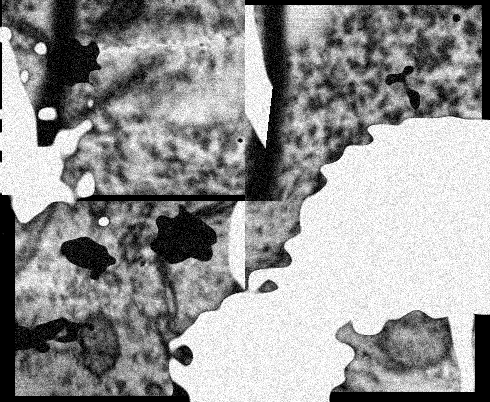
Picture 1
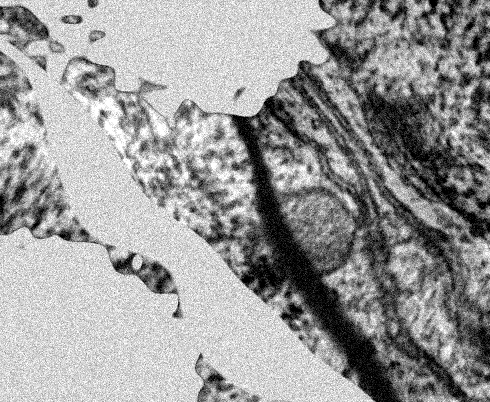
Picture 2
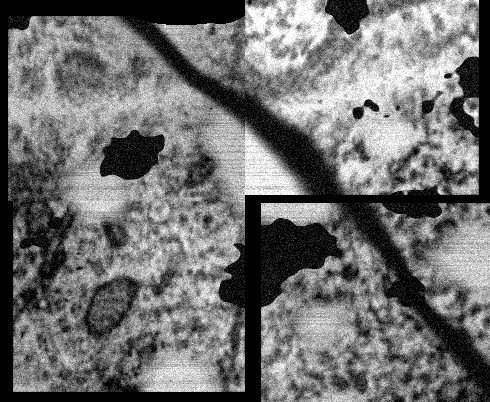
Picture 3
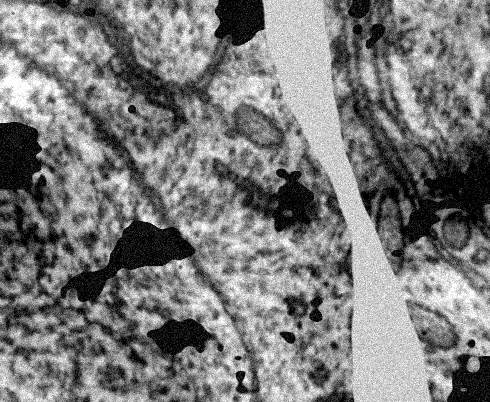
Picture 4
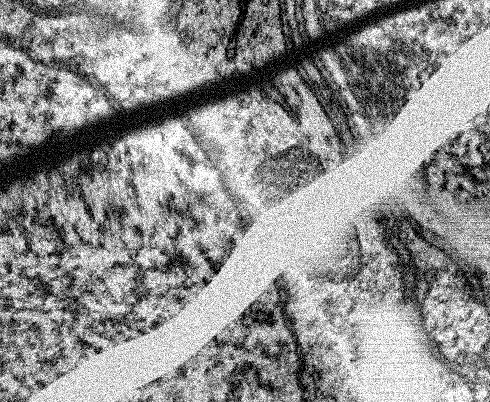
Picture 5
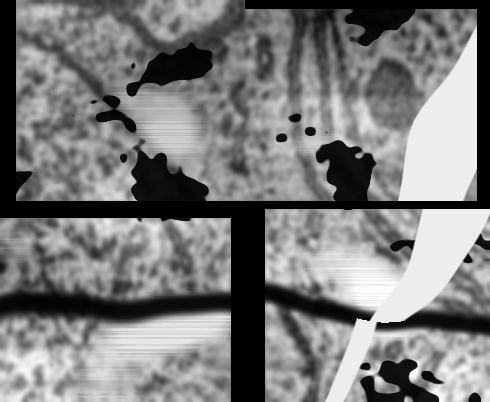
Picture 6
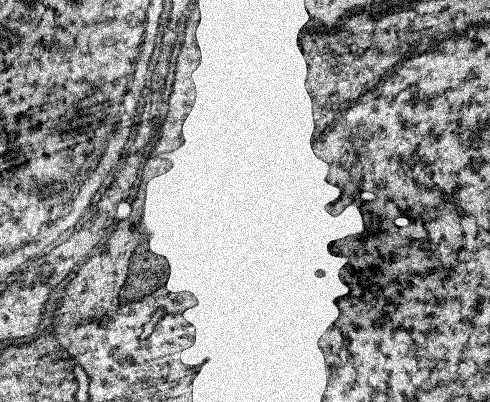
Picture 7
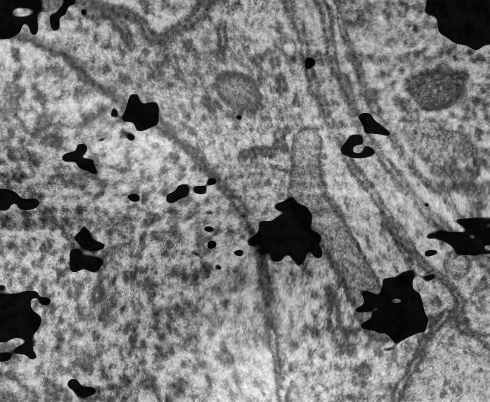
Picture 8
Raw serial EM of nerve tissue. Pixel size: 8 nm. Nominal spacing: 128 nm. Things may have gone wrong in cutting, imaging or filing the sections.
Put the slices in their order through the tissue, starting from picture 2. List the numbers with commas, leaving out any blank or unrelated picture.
2, 5, 7, 8, 6, 3, 4, 1

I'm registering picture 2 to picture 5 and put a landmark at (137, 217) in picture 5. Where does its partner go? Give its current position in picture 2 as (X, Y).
(192, 211)

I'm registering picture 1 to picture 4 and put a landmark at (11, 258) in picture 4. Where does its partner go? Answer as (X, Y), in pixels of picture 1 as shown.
(436, 48)

